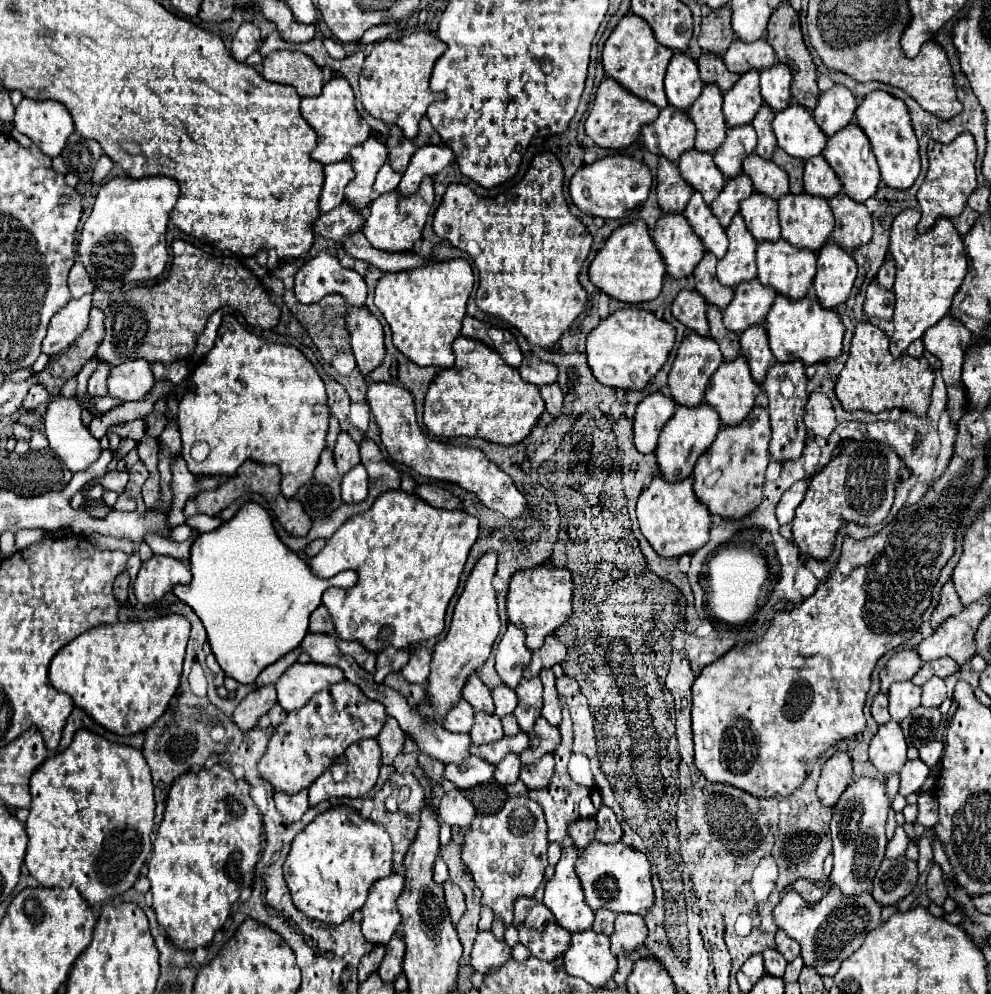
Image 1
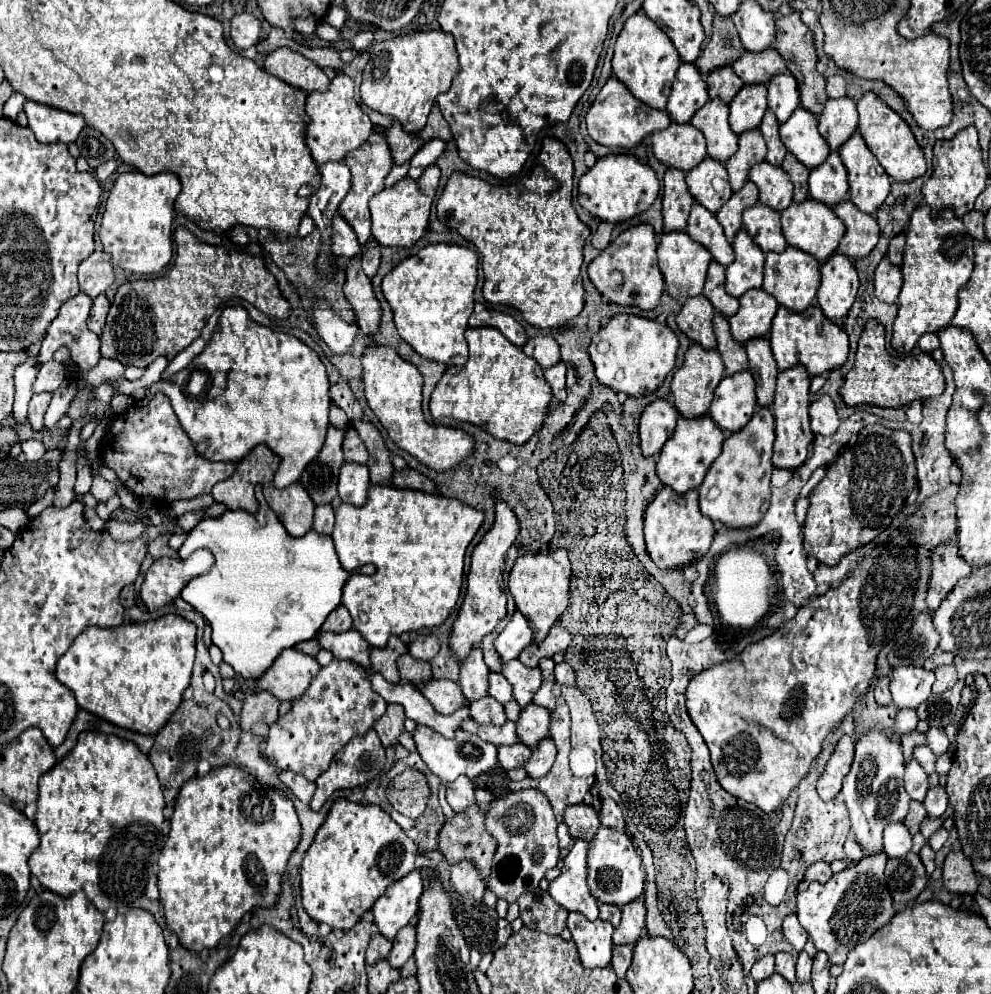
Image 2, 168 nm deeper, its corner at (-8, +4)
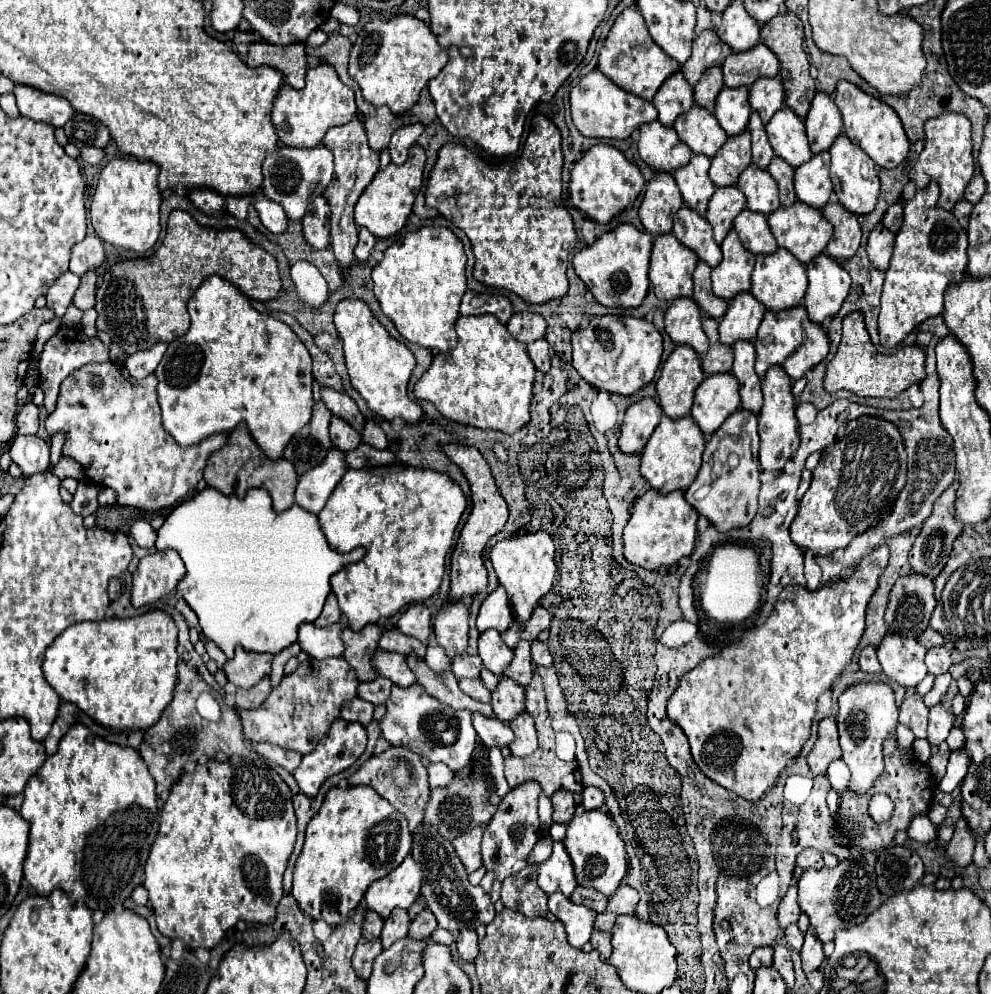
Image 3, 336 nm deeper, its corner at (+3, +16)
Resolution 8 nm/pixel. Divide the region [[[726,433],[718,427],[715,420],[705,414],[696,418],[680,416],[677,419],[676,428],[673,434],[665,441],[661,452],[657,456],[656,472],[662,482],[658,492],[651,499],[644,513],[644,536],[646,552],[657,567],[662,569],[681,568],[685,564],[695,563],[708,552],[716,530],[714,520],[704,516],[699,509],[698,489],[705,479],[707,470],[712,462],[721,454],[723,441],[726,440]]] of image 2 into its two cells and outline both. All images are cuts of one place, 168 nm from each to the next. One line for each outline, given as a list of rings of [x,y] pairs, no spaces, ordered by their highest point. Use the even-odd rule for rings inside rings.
[[[708,414],[696,418],[680,416],[673,434],[657,456],[656,472],[662,485],[670,486],[677,494],[699,489],[712,462],[721,454],[726,435]]]
[[[660,486],[644,513],[644,536],[646,552],[657,567],[662,569],[681,568],[695,563],[708,552],[716,530],[714,520],[704,516],[699,509],[698,489],[677,494],[670,486]]]

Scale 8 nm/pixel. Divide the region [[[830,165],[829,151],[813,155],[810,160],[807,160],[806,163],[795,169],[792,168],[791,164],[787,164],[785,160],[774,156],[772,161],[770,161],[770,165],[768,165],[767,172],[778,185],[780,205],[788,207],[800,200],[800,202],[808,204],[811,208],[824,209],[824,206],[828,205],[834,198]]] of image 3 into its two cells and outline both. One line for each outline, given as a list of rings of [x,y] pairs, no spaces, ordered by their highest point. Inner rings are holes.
[[[829,151],[819,152],[802,166],[795,168],[794,188],[797,200],[817,210],[833,200]]]
[[[774,156],[767,172],[774,178],[778,185],[780,205],[788,207],[797,201],[797,196],[794,188],[794,172],[791,164],[787,164],[785,160]]]

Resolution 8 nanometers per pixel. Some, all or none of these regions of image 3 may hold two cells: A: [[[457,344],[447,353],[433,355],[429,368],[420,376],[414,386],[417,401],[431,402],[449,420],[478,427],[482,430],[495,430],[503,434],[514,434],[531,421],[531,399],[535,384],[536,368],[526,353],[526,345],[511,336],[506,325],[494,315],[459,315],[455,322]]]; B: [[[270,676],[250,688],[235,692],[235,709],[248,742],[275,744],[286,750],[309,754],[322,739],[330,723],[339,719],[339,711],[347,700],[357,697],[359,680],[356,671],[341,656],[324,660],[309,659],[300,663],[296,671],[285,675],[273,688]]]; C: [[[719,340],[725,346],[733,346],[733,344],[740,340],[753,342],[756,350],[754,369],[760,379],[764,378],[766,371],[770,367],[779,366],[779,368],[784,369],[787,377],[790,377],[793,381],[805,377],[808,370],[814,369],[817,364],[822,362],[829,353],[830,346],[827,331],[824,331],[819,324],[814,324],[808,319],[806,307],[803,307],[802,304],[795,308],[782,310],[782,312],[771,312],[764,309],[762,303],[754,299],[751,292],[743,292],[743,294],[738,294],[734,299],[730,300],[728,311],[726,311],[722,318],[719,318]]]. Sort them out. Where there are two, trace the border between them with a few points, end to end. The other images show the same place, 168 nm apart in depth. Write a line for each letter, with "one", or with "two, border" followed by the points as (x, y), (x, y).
A: one
B: two, border (273, 689), (259, 706), (237, 710)
C: two, border (767, 311), (763, 314), (753, 341)

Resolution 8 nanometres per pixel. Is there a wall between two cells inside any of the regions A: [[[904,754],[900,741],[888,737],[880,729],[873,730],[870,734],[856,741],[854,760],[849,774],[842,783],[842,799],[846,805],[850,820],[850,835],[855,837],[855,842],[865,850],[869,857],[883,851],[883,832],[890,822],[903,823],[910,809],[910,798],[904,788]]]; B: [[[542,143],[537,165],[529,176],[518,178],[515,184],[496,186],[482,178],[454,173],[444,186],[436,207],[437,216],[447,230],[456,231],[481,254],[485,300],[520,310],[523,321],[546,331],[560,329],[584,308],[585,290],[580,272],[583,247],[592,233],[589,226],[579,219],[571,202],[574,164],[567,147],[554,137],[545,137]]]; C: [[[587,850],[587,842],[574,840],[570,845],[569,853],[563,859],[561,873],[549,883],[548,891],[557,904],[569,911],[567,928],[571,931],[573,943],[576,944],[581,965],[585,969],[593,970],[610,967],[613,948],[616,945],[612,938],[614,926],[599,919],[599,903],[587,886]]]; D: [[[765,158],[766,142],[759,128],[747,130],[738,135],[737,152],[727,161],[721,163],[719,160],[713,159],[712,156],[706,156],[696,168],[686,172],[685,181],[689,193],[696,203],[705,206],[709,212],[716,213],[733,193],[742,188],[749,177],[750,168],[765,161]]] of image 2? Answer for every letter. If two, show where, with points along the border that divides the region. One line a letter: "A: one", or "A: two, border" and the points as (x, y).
A: one
B: one
C: two, border (569, 912), (577, 911), (589, 919), (598, 919)
D: two, border (724, 163), (728, 182), (733, 192)

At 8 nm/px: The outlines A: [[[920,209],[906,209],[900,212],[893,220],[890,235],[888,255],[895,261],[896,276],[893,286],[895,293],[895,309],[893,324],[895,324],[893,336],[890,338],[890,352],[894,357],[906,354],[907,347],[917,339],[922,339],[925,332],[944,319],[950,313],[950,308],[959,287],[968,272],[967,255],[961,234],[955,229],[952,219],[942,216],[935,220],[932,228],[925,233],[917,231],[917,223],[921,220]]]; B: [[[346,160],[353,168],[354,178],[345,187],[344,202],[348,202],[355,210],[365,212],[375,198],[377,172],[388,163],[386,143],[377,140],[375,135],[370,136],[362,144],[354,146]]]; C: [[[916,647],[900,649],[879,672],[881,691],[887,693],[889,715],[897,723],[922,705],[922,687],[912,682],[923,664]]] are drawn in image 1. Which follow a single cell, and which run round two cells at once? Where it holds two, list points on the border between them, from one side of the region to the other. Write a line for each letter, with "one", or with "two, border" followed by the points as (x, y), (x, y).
A: one
B: one
C: two, border (911, 680), (896, 680), (885, 692)

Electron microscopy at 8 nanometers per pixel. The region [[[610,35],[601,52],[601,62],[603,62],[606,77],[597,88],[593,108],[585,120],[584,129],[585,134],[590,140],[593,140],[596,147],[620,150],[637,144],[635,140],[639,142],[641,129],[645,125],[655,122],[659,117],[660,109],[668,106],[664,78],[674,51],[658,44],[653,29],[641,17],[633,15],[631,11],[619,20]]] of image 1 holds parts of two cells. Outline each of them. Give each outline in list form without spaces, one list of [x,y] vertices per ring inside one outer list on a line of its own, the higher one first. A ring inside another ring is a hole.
[[[631,11],[619,20],[610,35],[601,52],[606,77],[616,80],[622,88],[640,100],[645,100],[660,109],[667,107],[664,78],[674,51],[658,44],[653,29]]]
[[[605,77],[593,101],[593,108],[585,120],[585,134],[596,144],[596,147],[620,150],[637,144],[641,138],[641,129],[652,124],[659,117],[660,108],[645,100],[640,100],[631,92],[622,88],[613,78]]]

